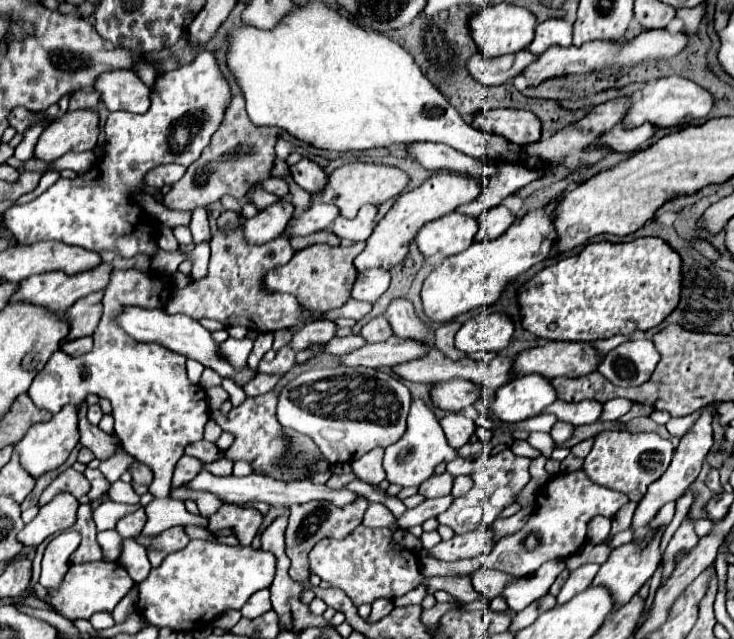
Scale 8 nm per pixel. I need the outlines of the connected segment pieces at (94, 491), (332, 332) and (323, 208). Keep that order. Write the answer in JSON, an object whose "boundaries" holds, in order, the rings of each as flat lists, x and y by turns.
{"boundaries":[[[86,469,84,475,90,479,90,485,92,485,92,489,90,489,90,493,88,493,90,499,98,499,100,495,108,493,110,481,100,473,100,469]],[[322,319,320,323,306,325,300,333,296,333,292,337,292,343,290,345,296,351,300,351,300,349,306,349,310,343,328,343,330,339,336,337,336,331,338,331,338,325,334,321]],[[314,203,312,209,298,215,296,225,292,227,292,235,310,235,322,229,332,227,334,219,340,215,340,209,332,203]]]}

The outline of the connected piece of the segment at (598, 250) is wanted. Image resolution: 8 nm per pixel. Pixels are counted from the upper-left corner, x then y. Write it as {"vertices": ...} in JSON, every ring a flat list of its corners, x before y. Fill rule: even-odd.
{"vertices":[[642,237,642,239,634,239,634,241,626,241,626,243,610,243,610,241,598,241,598,243,590,243,586,245,578,255,566,257,560,263,554,263,546,269,542,269,536,277,532,277,528,281,528,285,520,291,520,307,522,307,522,325,524,329,528,329,530,333,534,333,536,337,544,337,544,339,556,339,556,341,598,341,598,339,608,339,614,335,632,335,634,331,648,331,652,327,658,327,676,307,678,307,678,299,682,293,682,257,676,249,672,249,664,239,660,237]]}

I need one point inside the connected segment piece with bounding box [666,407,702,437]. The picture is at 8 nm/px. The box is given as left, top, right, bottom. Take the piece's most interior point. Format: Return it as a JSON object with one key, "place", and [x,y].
{"place":[679,426]}

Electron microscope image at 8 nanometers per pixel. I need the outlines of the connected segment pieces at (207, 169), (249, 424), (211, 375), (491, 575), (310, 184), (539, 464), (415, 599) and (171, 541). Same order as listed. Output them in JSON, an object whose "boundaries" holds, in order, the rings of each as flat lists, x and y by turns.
{"boundaries":[[[236,93,218,135,214,135,210,147,202,151,202,159,192,163,186,175,172,185,172,191,164,195,164,205,170,209,194,209,198,205,210,205,220,201,224,195,234,199,244,199,250,185,270,177,276,153,274,145,278,141,278,127,258,127,250,123,246,113,246,99,242,93]],[[272,389,264,395,256,395,256,397,248,397,244,399,244,403,240,407,234,407,228,415,222,415,220,411,212,413,212,419,216,417,216,423,234,435,234,445,226,451,220,451,214,443,203,442,203,440,192,443,184,449,186,455,192,455,192,457,198,457,202,461,216,461,216,459,222,459,222,457,228,457,228,459,242,459,242,461,248,461,252,465,252,469,256,473,272,473,276,467,274,463,286,455,290,451,290,439,284,435,284,427,278,423,276,419,276,405,278,405,278,397,280,397,280,391,278,389]],[[204,369,202,379,200,379,200,387,208,389,208,387,214,387,214,385,220,385,220,381,222,381,222,377,220,377,216,371,212,371,212,369]],[[478,569,472,573,472,585,474,589,488,597,488,599,494,599,498,595,502,595,502,591,506,589,506,585,514,581,514,577,510,577,508,573,502,573,502,571,492,571,492,569]],[[302,159,302,161,298,161,296,165,292,165,290,167,290,173,292,173,292,179,304,189,304,191,308,191,308,193,320,193,326,185,328,185,328,175,326,175,326,171,318,165,318,163,314,163,314,161,310,161,310,159]],[[540,454,538,457,532,459,529,471,532,478,536,479,541,486,544,486,547,481,550,479,550,475,545,470,547,458]],[[421,584,414,590,403,595,402,597,396,598,393,604,394,607,421,604,426,595,427,595,427,588,424,584]],[[176,525,176,527,166,529,162,535,158,535,158,539,154,539,154,543,146,543,146,539,142,539,142,537,136,537,136,541,148,549,148,559,150,559,152,567,158,567,168,553,184,549,188,545,190,537,186,535,182,525]]]}

